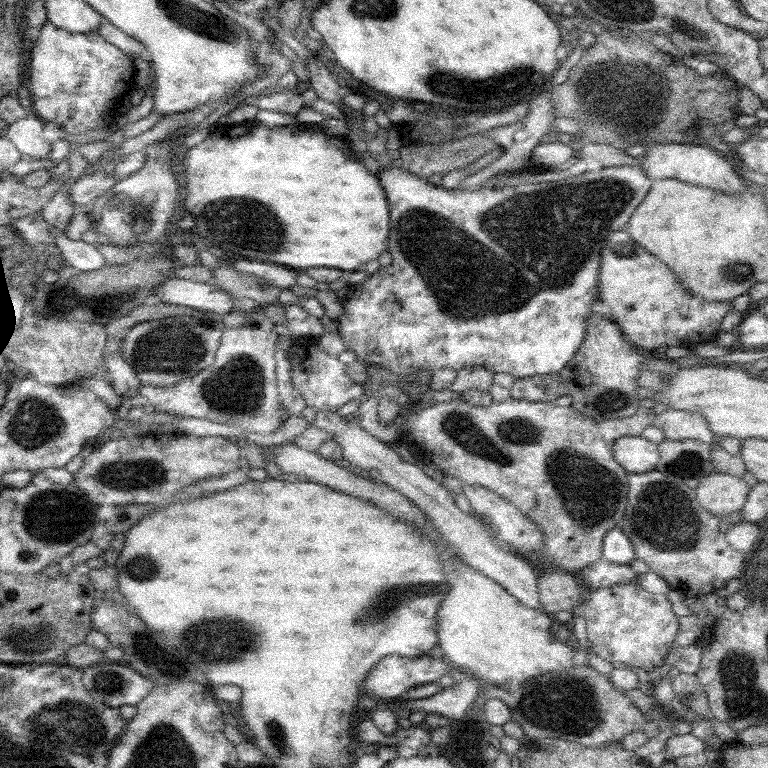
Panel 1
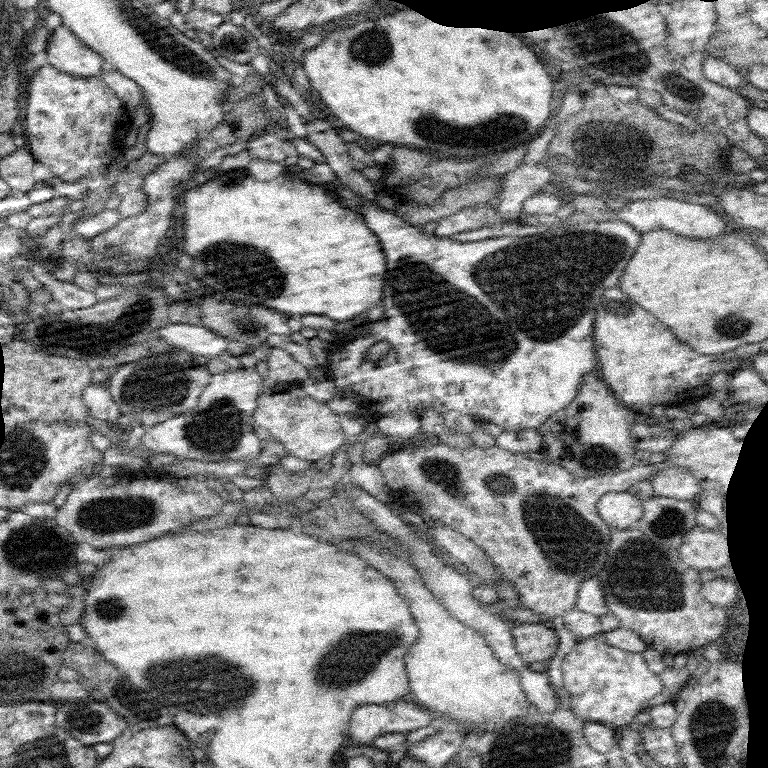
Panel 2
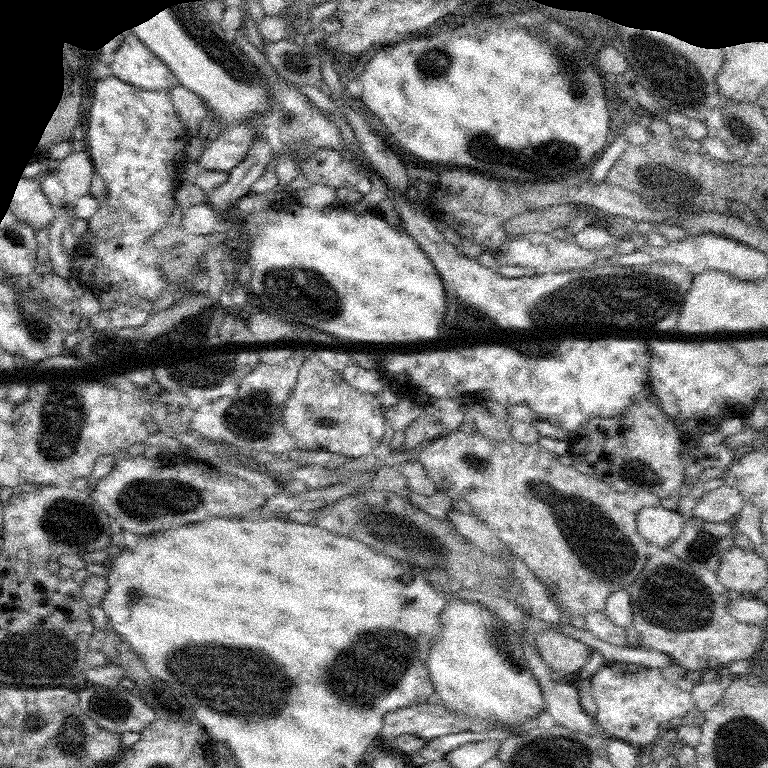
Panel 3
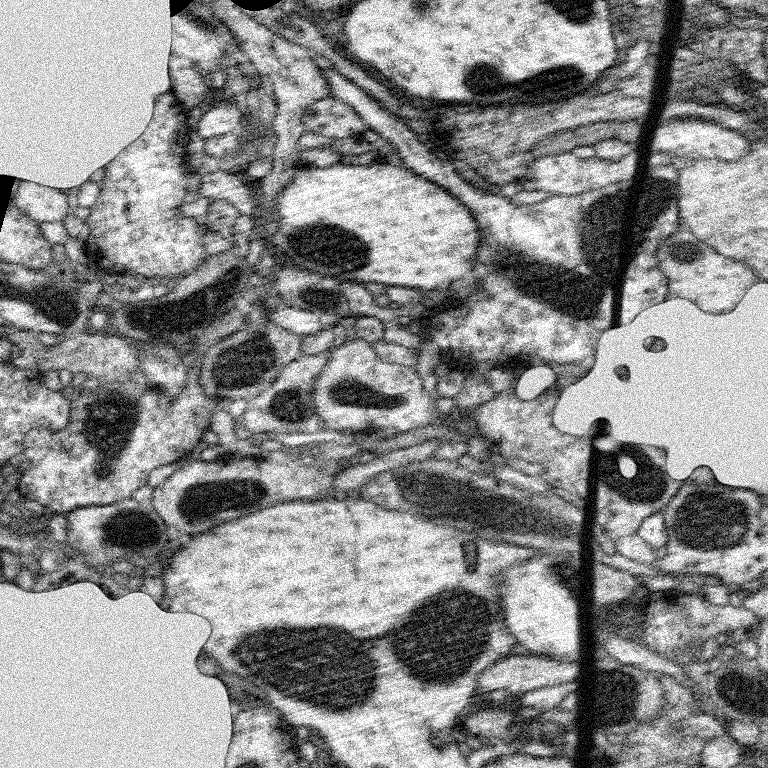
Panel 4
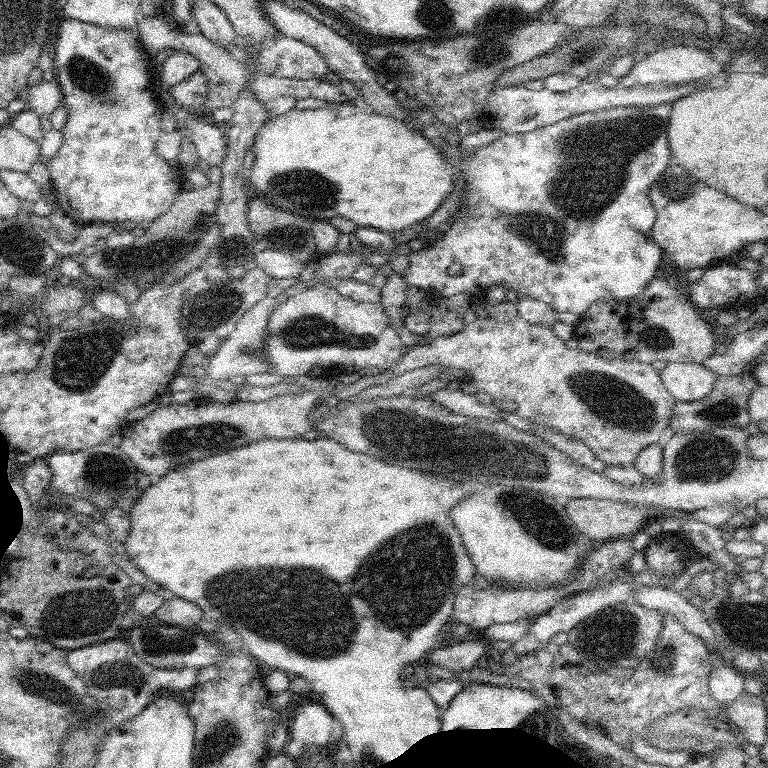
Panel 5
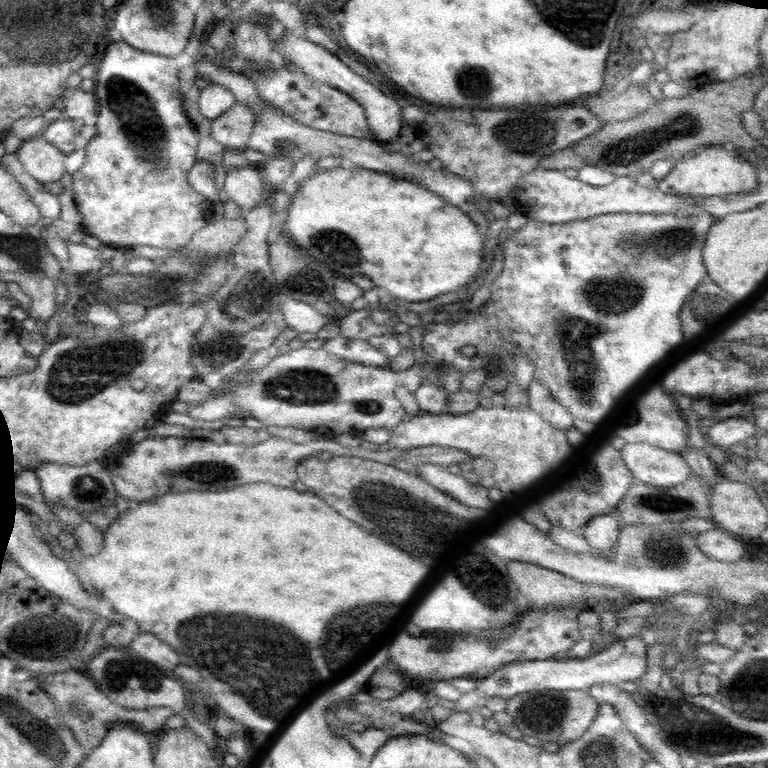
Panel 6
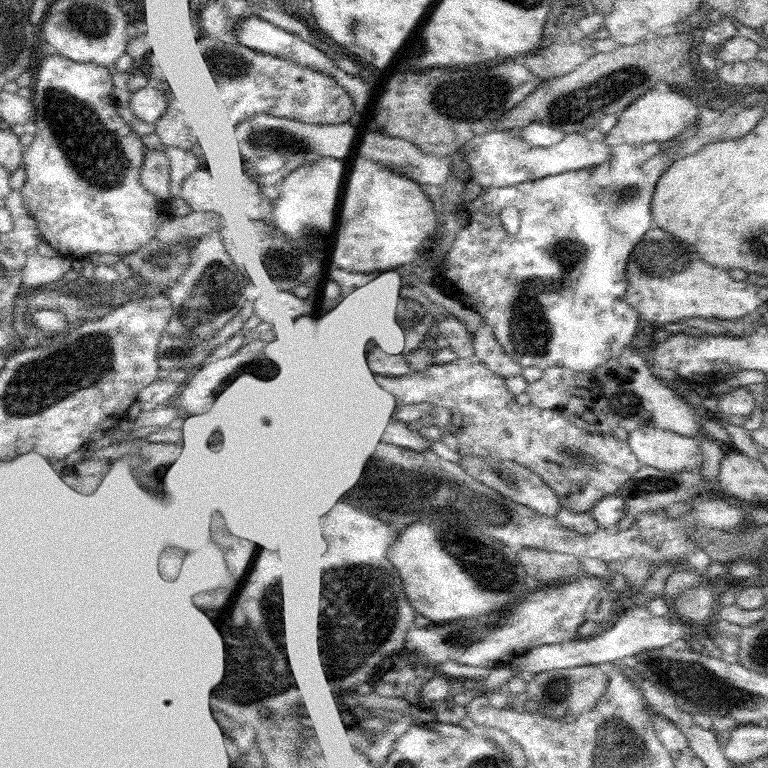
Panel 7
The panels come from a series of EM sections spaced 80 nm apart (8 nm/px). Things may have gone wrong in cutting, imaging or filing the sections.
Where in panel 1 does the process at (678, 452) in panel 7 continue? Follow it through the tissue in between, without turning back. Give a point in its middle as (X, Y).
(633, 454)

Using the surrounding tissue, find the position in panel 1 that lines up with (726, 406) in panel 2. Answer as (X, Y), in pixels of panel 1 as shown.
(741, 347)

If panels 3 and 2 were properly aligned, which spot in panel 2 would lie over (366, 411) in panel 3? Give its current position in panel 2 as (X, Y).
(324, 419)

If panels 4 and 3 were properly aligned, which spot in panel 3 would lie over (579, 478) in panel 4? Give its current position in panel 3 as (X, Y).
(514, 525)

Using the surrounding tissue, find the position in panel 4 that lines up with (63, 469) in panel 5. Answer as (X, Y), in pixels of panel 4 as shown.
(89, 522)

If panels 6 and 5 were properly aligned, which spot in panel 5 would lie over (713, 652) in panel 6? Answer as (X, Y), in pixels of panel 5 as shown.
(761, 547)

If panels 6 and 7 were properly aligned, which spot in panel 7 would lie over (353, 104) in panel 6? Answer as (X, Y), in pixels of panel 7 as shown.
(333, 93)

